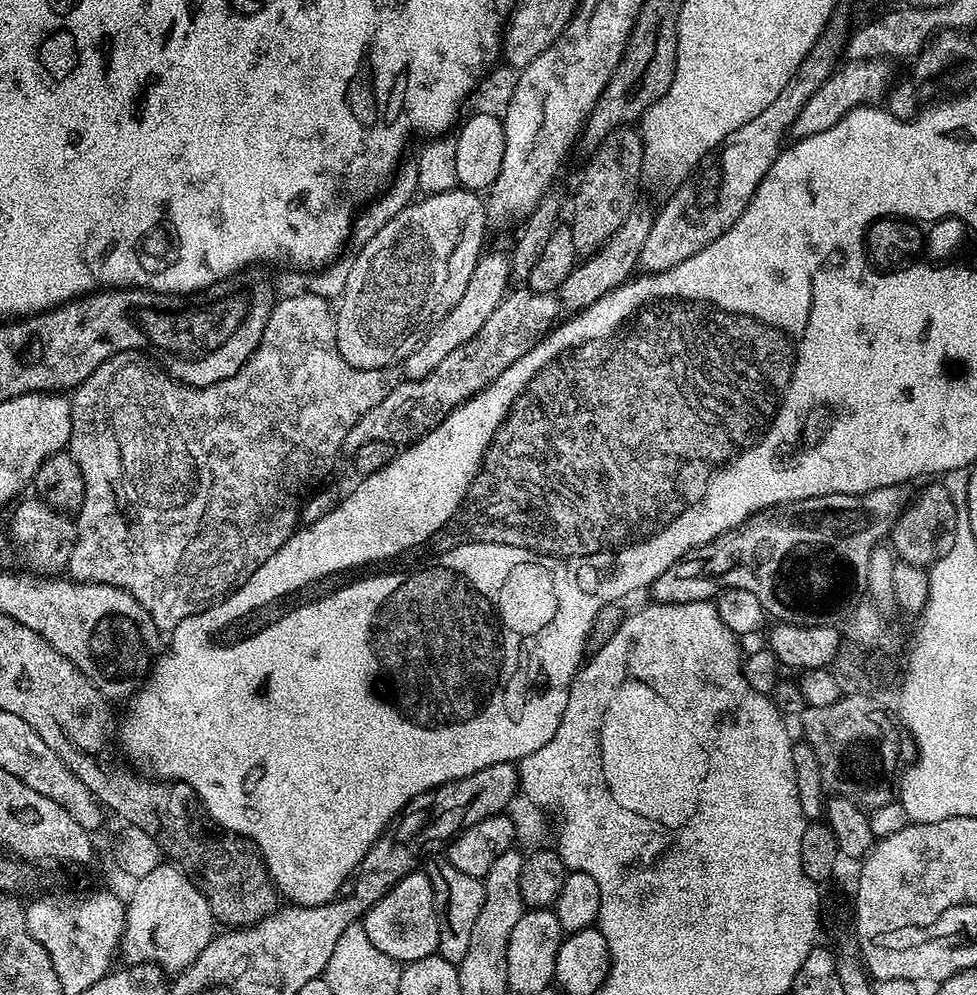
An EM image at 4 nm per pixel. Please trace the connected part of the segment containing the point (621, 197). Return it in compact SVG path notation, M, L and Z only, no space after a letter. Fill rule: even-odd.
M630 126L618 128L611 132L600 143L599 147L591 153L592 158L587 162L576 186L574 204L572 206L572 221L569 228L574 239L577 253L588 256L598 252L607 244L622 226L630 211L634 210L637 202L638 186L640 178L644 176L644 142L643 137L637 129Z

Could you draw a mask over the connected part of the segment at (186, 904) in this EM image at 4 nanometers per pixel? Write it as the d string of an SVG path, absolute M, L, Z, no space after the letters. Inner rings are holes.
M161 862L150 874L137 879L134 886L136 889L133 890L132 897L127 897L126 900L126 926L119 955L125 956L129 965L156 964L165 973L181 973L206 949L217 931L218 924L213 917L210 902L200 892L197 881L172 862Z

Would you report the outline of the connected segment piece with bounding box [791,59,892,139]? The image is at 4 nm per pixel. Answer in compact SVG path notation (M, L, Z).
M883 59L854 60L845 63L832 73L822 87L807 100L806 106L799 112L798 118L792 123L791 135L795 139L812 136L828 130L845 116L852 108L863 107L880 99L885 95L886 87L891 83L890 64Z

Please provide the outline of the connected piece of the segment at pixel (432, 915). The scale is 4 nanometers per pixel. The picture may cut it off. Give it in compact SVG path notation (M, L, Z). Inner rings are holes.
M417 870L406 874L393 886L362 919L365 932L370 941L383 954L390 958L412 964L418 958L437 955L438 918L434 906L434 890L430 886L427 871Z

